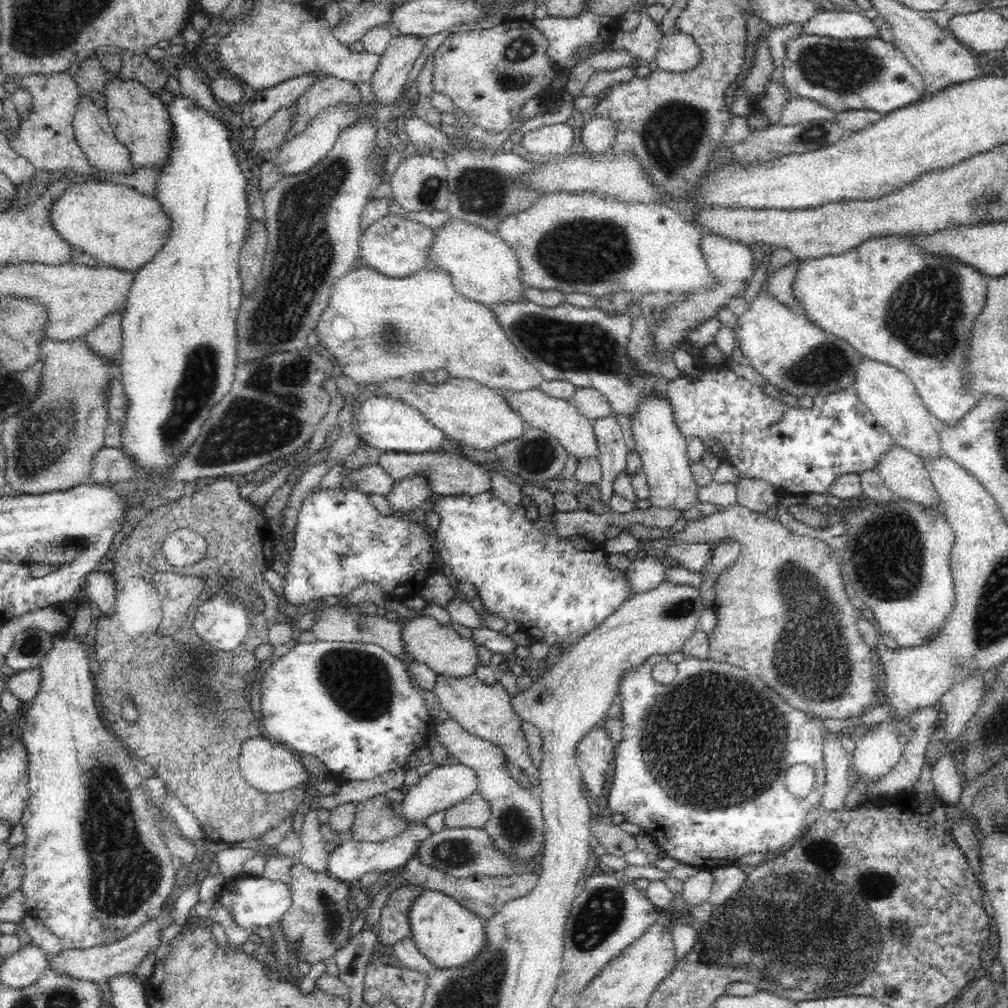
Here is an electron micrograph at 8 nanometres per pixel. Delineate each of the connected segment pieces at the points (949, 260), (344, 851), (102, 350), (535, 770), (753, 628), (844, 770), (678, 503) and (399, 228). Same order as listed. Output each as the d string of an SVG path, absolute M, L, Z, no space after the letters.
M892 235L886 237L876 237L864 241L856 248L851 248L838 256L824 256L814 260L798 261L798 274L794 282L794 297L798 301L798 306L805 312L808 320L818 328L828 334L834 334L847 342L854 350L858 351L862 357L884 363L906 373L910 381L914 383L918 394L921 396L926 408L931 412L933 419L937 423L946 425L956 424L976 402L976 393L966 386L966 374L968 374L968 352L970 352L970 342L972 342L972 330L974 322L986 304L987 298L987 278L982 275L976 267L952 257L952 255L936 255L930 251L924 251L918 243L917 235Z
M424 821L406 822L408 830L404 834L400 834L396 840L390 840L390 842L376 842L376 844L372 844L371 842L358 842L353 838L345 839L339 847L336 847L329 853L327 873L331 874L334 880L348 884L354 882L354 880L359 880L362 874L368 874L368 872L387 871L402 866L412 857L412 854L416 855L415 848L421 843L418 843L418 840L423 841L431 835L423 823Z
M122 312L106 316L104 322L83 339L90 352L101 360L112 361L121 357L121 316Z
M437 675L433 693L438 698L440 706L466 732L482 738L482 740L502 747L508 763L516 765L525 774L537 794L540 784L540 767L530 758L526 741L523 739L518 715L512 711L510 694L500 683L490 686L475 675L466 678L454 678L450 675Z
M740 504L692 521L672 537L662 536L658 541L652 539L648 550L664 555L672 544L713 545L724 540L735 540L741 546L741 556L714 586L716 598L712 609L718 617L718 624L716 630L708 635L710 660L731 664L761 678L789 706L812 719L846 720L862 716L875 696L872 647L858 632L856 622L859 618L846 595L844 579L840 575L843 573L840 553L821 539L796 535L778 521L768 520L764 513L752 512Z
M824 730L823 761L825 770L825 787L821 798L821 808L826 812L840 812L846 807L846 798L849 794L848 753L836 733Z
M646 396L631 420L631 428L636 441L636 452L642 461L642 471L646 475L650 507L682 513L697 506L699 486L692 474L687 442L678 431L678 426L674 425L671 406L659 398Z
M390 212L374 222L361 236L359 254L363 256L365 266L371 266L389 277L406 278L414 272L433 268L428 256L437 238L435 232L425 224Z

